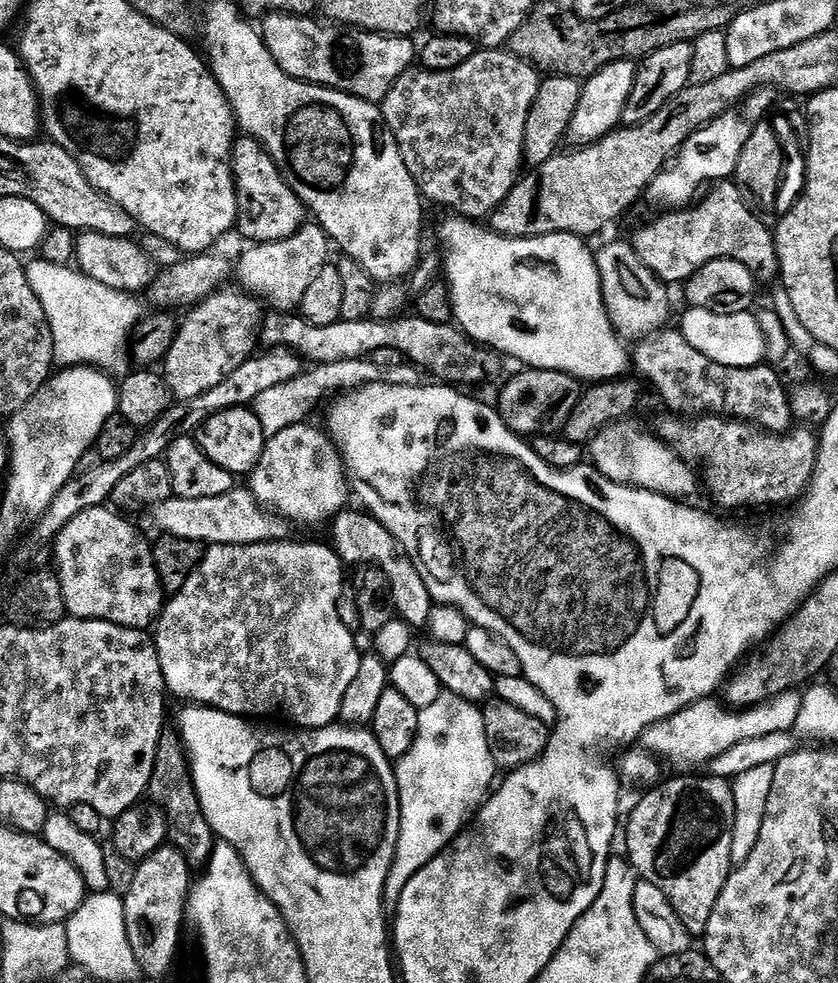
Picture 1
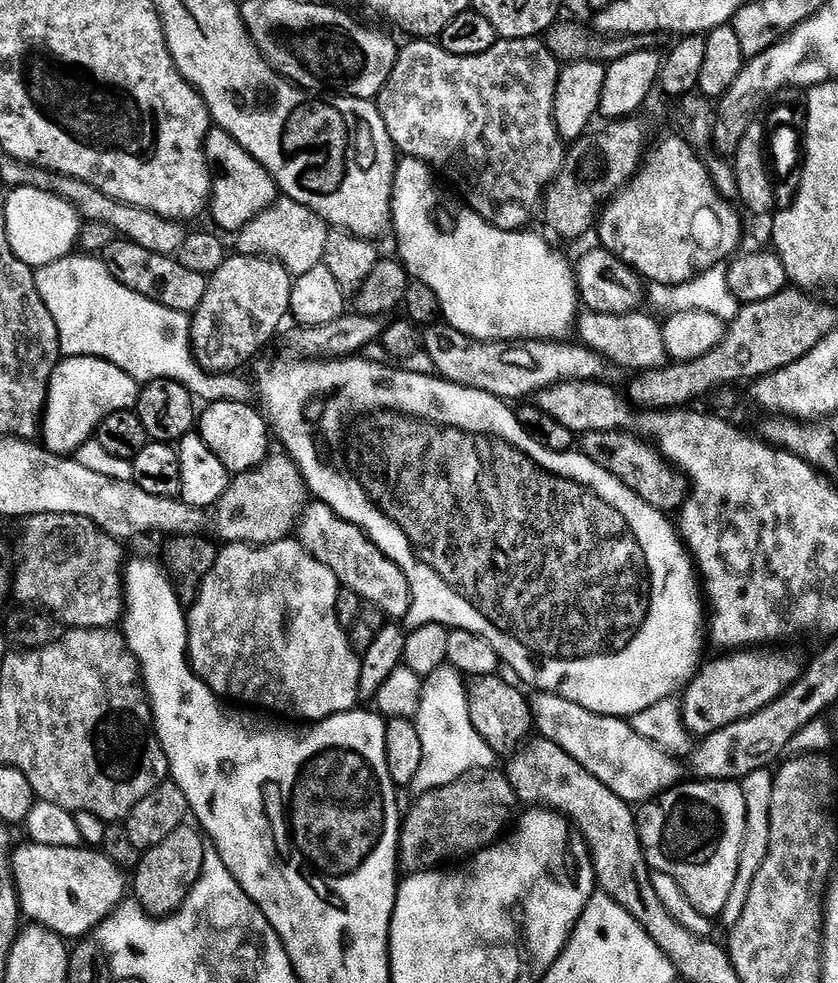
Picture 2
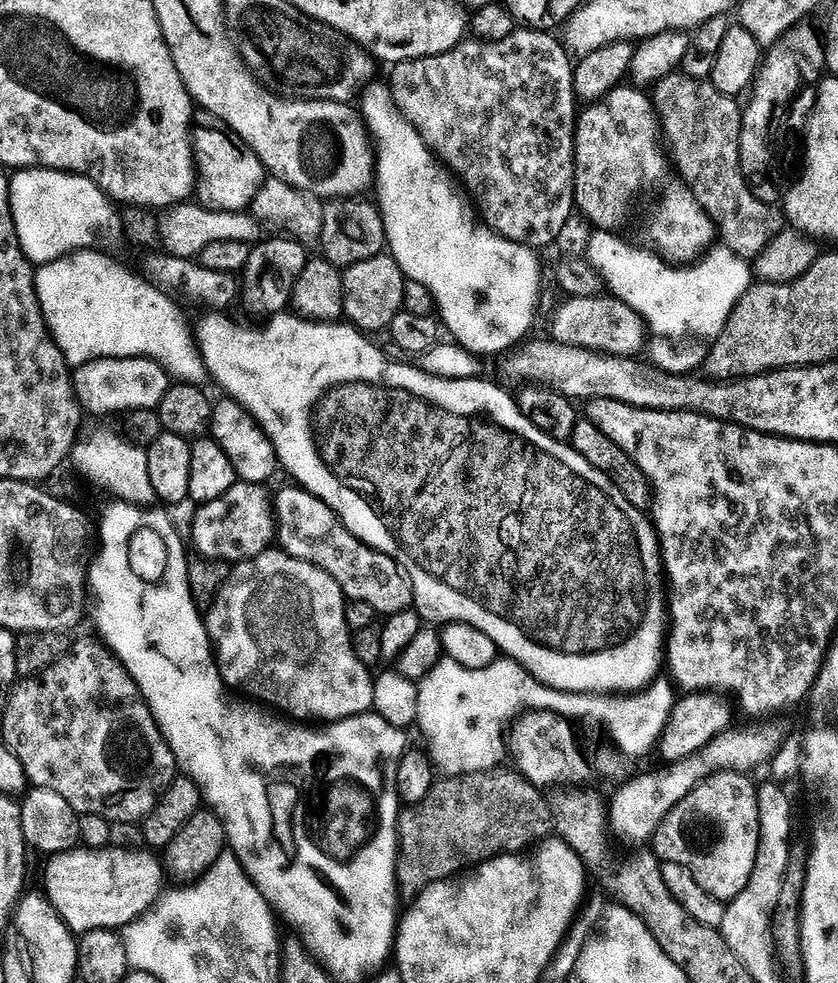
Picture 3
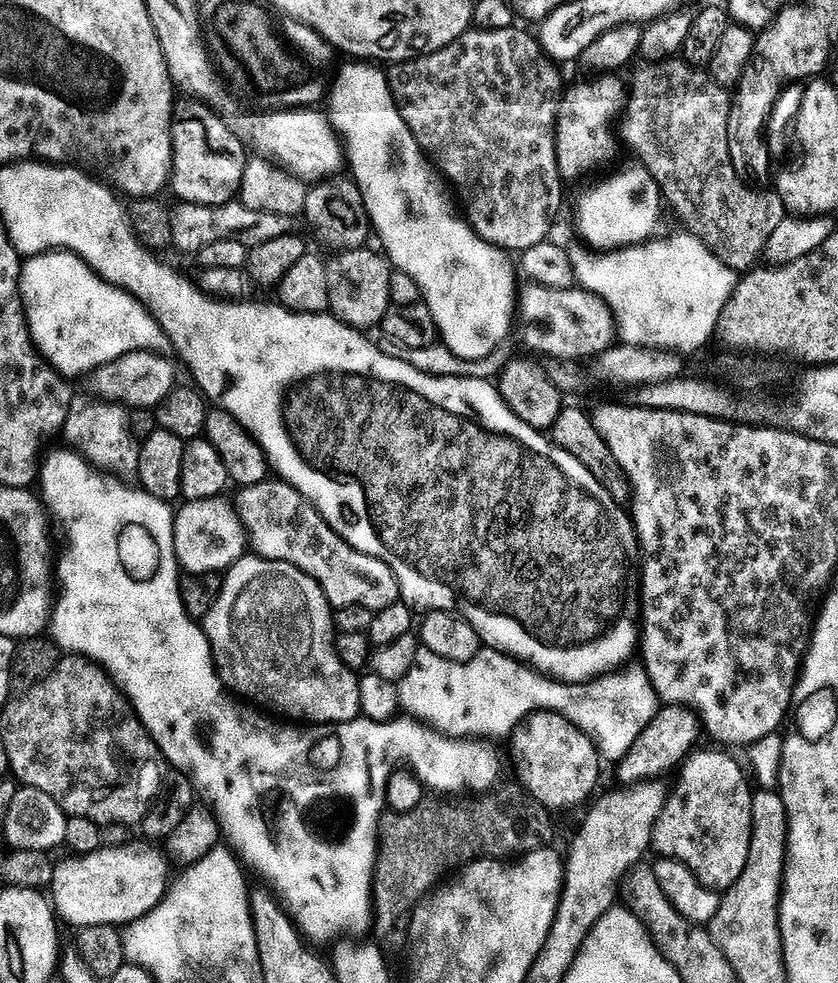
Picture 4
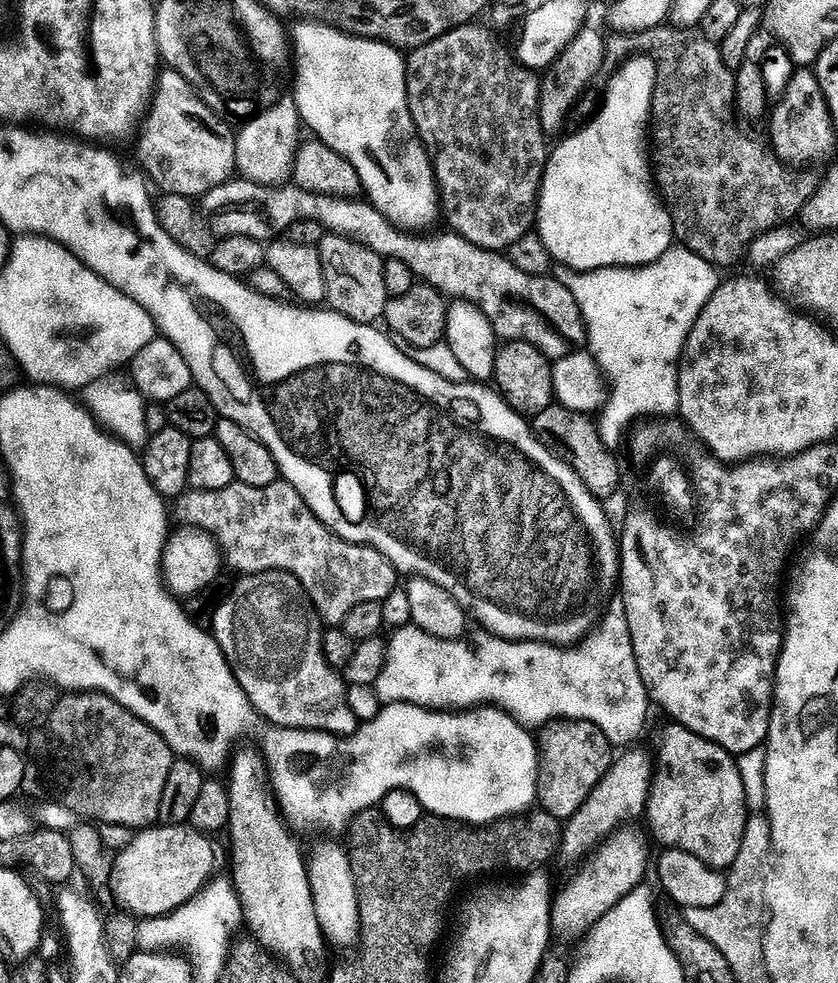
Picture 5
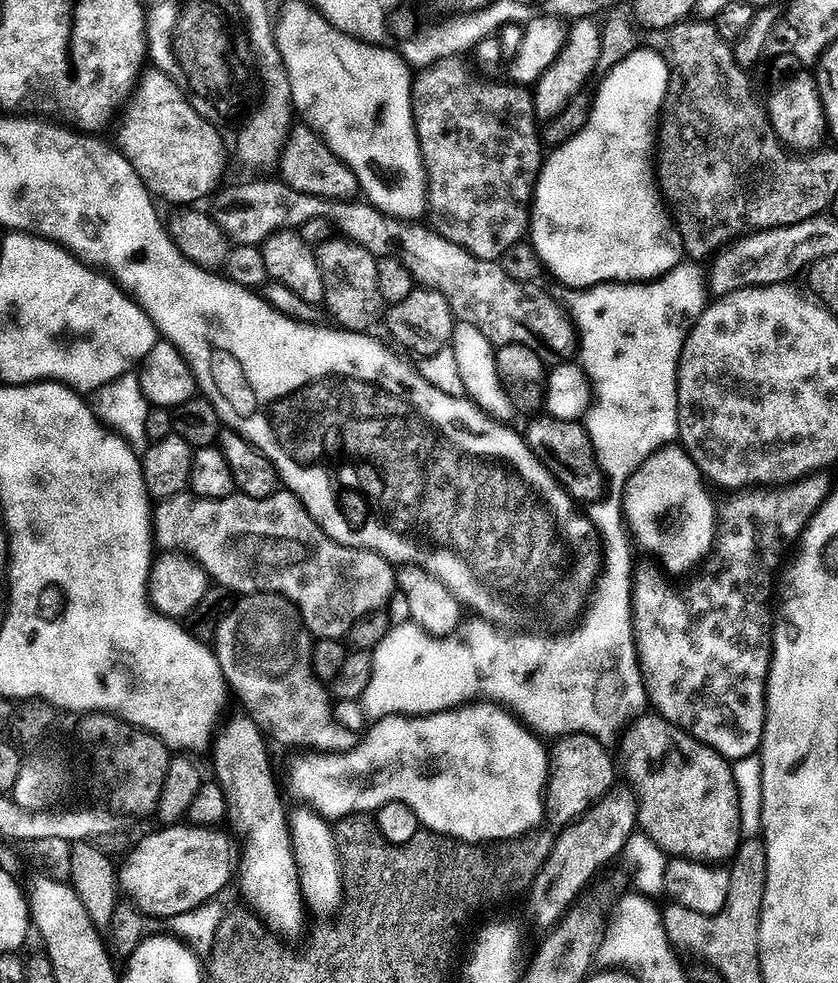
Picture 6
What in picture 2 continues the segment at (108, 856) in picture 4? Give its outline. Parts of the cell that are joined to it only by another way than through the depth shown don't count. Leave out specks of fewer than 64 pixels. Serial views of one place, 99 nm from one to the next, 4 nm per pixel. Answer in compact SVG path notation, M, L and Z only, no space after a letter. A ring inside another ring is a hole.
M24 842L24 845L17 847L12 854L12 876L16 882L17 894L20 896L20 911L25 917L28 916L29 921L35 922L37 925L49 928L51 932L57 932L59 936L65 938L71 938L71 936L80 936L76 938L84 938L89 934L95 933L96 929L120 907L125 903L127 894L130 892L130 880L124 877L124 872L111 860L108 856L103 856L103 851L95 848L89 848L87 846L81 846L79 848L55 848L54 846L42 846L41 844L33 844L31 842Z

